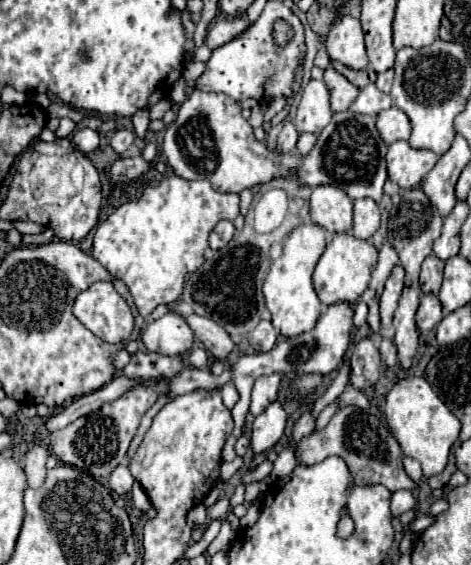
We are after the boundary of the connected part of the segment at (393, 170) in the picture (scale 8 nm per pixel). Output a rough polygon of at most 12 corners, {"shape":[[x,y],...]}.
{"shape":[[393,142],[389,180],[403,190],[419,186],[439,156]]}

